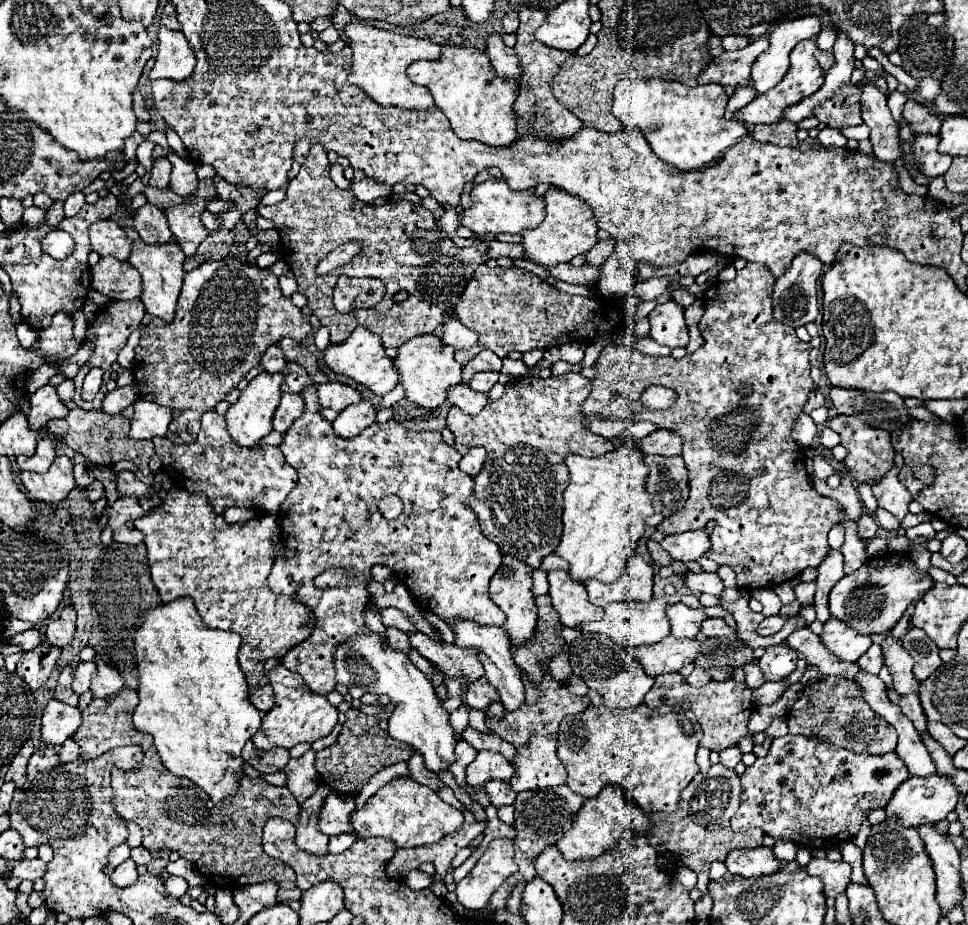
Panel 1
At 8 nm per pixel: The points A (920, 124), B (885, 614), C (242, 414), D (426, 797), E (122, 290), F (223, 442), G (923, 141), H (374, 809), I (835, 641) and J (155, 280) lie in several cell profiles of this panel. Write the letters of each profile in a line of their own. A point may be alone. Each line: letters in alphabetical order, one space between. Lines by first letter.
A
B
C
D H
E
F
G
I
J

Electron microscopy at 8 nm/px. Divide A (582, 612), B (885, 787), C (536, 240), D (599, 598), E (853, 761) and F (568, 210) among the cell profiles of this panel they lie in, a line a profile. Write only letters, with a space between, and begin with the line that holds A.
A
B E
C F
D

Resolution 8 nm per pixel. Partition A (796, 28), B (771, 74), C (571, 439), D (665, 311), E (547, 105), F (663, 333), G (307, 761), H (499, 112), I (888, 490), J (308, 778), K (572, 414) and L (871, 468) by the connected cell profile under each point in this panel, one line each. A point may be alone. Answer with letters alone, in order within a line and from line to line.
A B
C K
D F
E
G J
H
I
L

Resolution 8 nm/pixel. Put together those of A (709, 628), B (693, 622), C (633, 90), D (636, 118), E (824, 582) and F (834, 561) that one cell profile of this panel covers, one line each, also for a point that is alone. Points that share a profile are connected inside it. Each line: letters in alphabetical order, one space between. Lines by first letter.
A
B
C D
E F

